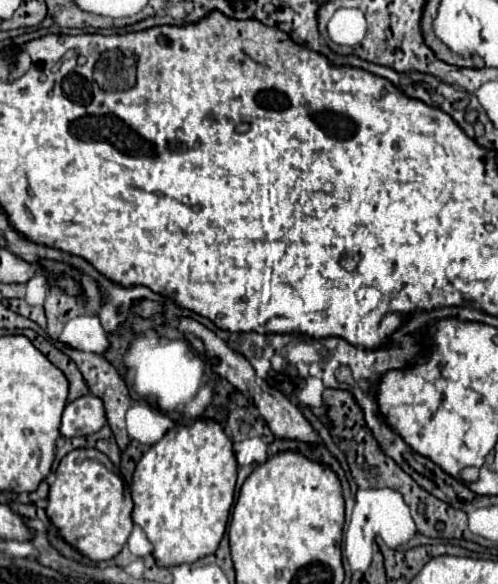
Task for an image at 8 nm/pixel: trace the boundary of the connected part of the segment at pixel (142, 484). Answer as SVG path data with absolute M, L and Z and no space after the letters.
M212 420L174 426L158 444L144 452L134 470L132 518L152 542L152 556L158 566L194 564L218 550L234 505L236 472L232 442L222 426Z

